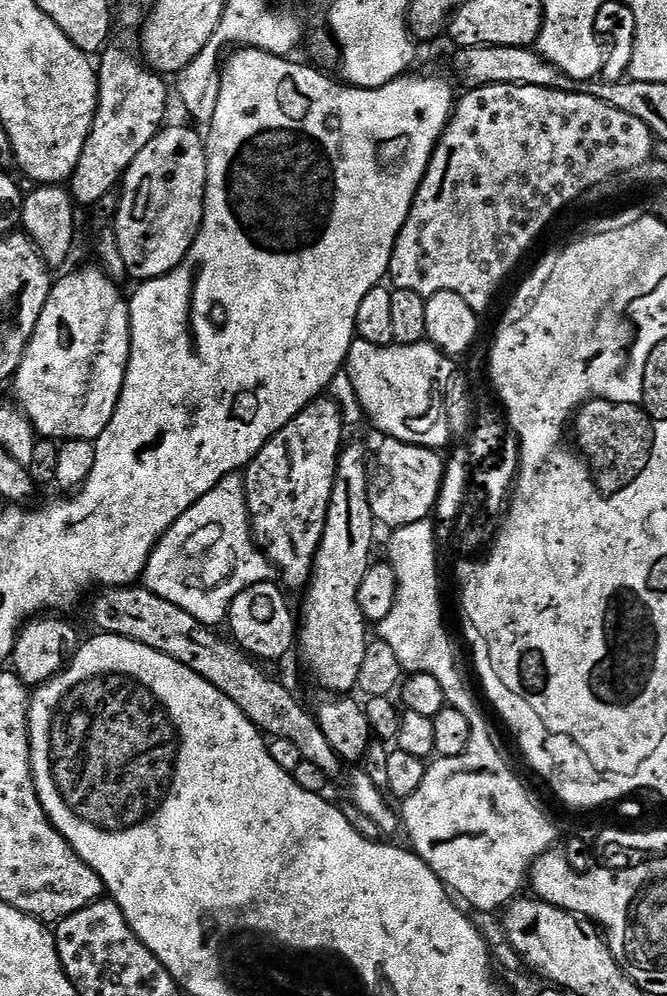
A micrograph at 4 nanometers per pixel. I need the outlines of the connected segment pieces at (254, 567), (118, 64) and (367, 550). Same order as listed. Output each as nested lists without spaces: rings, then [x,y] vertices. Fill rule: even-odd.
[[[233,474],[222,478],[210,494],[198,498],[198,502],[166,530],[150,554],[142,584],[149,592],[158,594],[158,598],[182,606],[182,610],[198,618],[200,624],[217,626],[227,621],[228,607],[244,588],[267,584],[277,576],[276,565],[260,551],[252,538],[243,475]]]
[[[105,47],[104,61],[98,64],[100,96],[96,100],[96,117],[70,181],[72,199],[80,206],[98,203],[112,187],[115,189],[121,183],[136,155],[160,131],[168,112],[170,88],[164,85],[165,77],[149,68],[135,51],[112,47]]]
[[[349,443],[336,464],[336,481],[328,507],[324,538],[304,596],[304,617],[298,620],[298,652],[304,655],[312,676],[328,694],[348,694],[358,685],[362,657],[370,639],[370,624],[359,606],[359,587],[372,556],[372,526],[368,497],[369,469],[364,469],[364,448]]]

